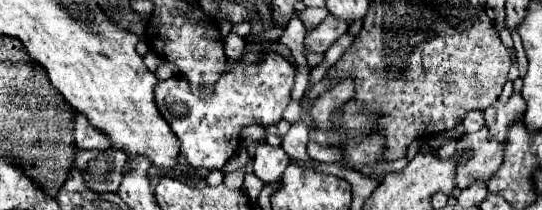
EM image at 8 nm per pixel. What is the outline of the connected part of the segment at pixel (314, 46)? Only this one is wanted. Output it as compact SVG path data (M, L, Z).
M325 18L315 30L311 30L307 36L305 36L305 44L303 44L303 50L305 50L305 56L307 54L323 54L327 52L327 48L341 36L345 34L349 28L349 22L335 22L333 18Z

